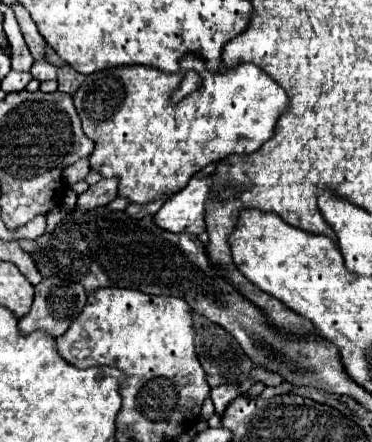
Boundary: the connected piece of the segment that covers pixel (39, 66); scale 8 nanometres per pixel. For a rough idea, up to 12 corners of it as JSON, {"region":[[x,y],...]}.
{"region":[[36,60],[30,68],[34,80],[56,80],[56,66]]}

